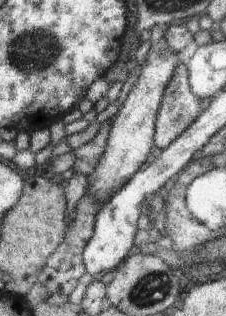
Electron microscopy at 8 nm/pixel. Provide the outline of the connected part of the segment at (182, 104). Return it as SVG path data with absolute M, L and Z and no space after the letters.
M180 63L164 89L155 118L154 144L165 149L202 114L201 100L192 92L187 66Z

